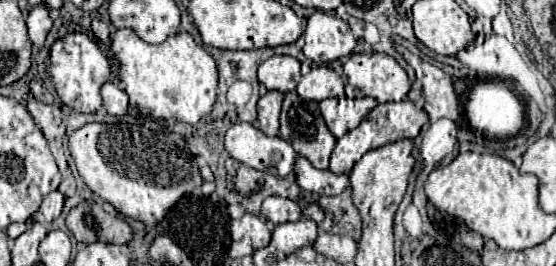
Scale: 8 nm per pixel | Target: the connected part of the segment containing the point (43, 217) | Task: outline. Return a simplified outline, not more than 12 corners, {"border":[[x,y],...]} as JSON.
{"border":[[50,192],[32,222],[48,226],[60,216],[64,194]]}

